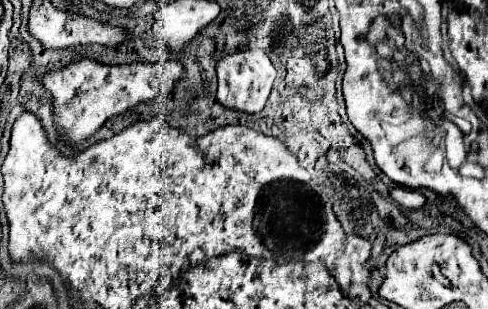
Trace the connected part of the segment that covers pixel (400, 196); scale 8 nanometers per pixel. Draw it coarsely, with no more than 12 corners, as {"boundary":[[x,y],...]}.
{"boundary":[[395,186],[389,194],[405,208],[421,208],[425,196],[413,188]]}

